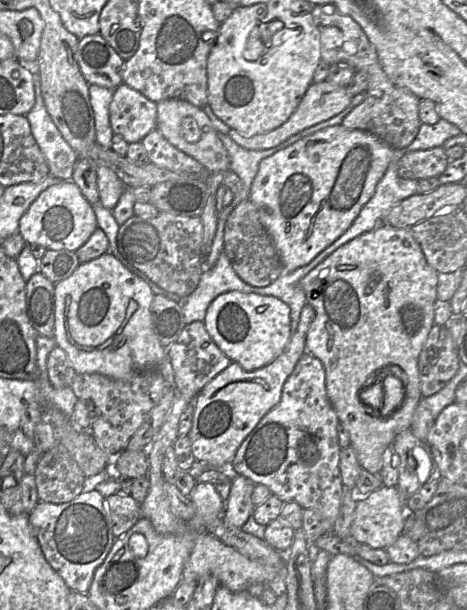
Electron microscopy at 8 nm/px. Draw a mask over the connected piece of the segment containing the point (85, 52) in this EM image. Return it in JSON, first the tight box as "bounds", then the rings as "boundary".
{"bounds":[76,33,125,89],"boundary":[[[100,33],[80,39],[76,60],[89,85],[116,89],[123,83],[125,60]]]}

